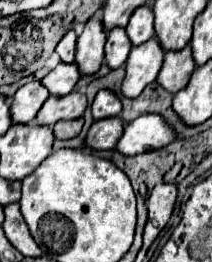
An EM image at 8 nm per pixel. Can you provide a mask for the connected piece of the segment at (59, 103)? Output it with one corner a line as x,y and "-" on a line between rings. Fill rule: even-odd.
70,92
66,96
50,96
36,116
36,124
54,126
58,120
74,120
80,118
86,110
86,94

